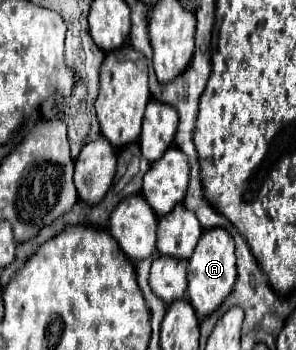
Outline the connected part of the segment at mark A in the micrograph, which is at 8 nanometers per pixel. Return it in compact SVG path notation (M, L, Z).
M207 229L203 231L193 257L189 259L189 269L187 269L187 295L191 305L195 307L199 319L211 315L213 311L219 309L219 305L225 301L225 297L233 291L237 271L235 271L235 247L231 235L223 229Z

